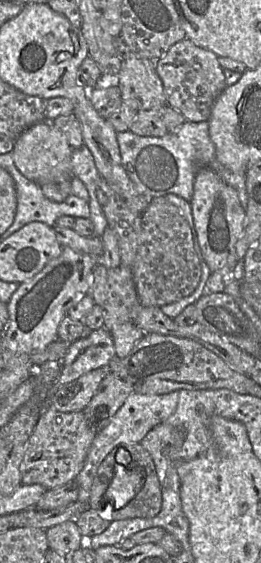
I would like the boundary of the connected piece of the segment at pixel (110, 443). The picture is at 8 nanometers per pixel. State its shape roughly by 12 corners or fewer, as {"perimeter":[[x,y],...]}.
{"perimeter":[[179,391],[131,392],[75,477],[88,504],[95,474],[119,444],[140,443],[176,410]]}

